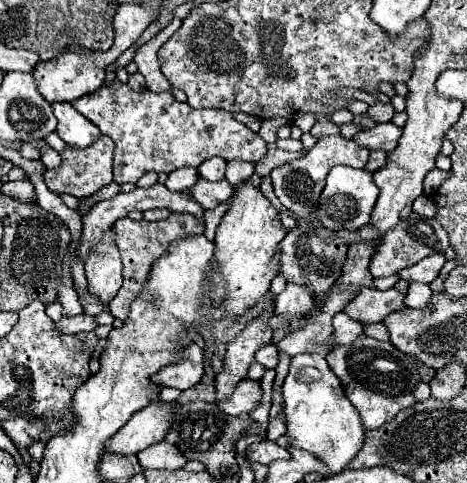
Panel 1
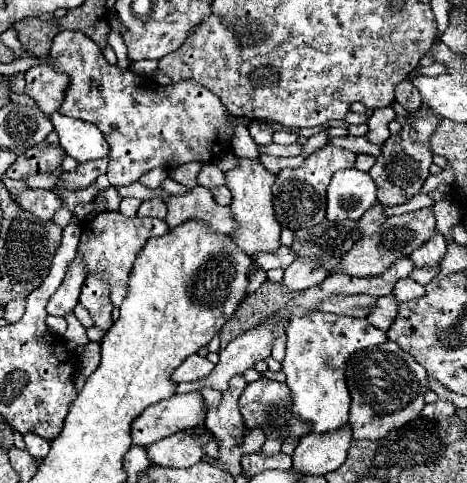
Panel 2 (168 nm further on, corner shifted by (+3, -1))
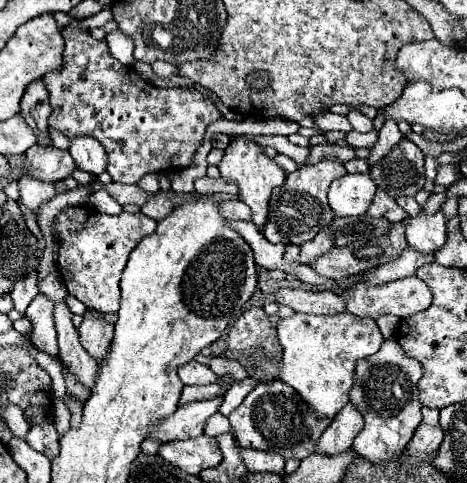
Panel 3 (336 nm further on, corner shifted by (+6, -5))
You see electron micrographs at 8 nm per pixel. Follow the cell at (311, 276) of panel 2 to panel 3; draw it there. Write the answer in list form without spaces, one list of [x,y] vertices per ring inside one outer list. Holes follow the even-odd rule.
[[[324,228],[314,240],[310,240],[310,242],[306,242],[306,244],[300,246],[300,250],[302,250],[302,252],[300,252],[300,262],[302,262],[302,264],[310,264],[310,260],[314,260],[316,256],[328,252],[328,248],[334,246],[332,240],[334,240],[332,230],[330,230],[330,228]]]

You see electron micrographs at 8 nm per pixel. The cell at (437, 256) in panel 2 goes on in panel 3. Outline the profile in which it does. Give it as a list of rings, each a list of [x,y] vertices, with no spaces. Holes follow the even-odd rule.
[[[420,210],[418,216],[410,216],[406,218],[406,240],[410,246],[414,246],[420,252],[436,252],[446,244],[446,218],[442,214],[442,210],[438,210],[436,214],[424,214]]]

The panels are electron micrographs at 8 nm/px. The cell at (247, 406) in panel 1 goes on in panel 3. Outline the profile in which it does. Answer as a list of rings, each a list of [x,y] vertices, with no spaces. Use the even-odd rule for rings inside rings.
[[[282,380],[260,382],[244,398],[244,402],[228,416],[232,434],[242,448],[254,448],[264,452],[276,452],[284,460],[304,460],[314,452],[314,446],[322,434],[322,418],[318,418],[302,396]]]

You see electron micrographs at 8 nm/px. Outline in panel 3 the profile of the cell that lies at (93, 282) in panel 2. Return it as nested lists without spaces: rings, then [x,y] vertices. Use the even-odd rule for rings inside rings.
[[[90,310],[84,314],[84,322],[78,328],[80,332],[80,344],[84,346],[84,350],[96,360],[104,360],[104,356],[108,354],[112,336],[114,336],[114,324],[108,324],[104,320],[98,320],[90,314]]]

